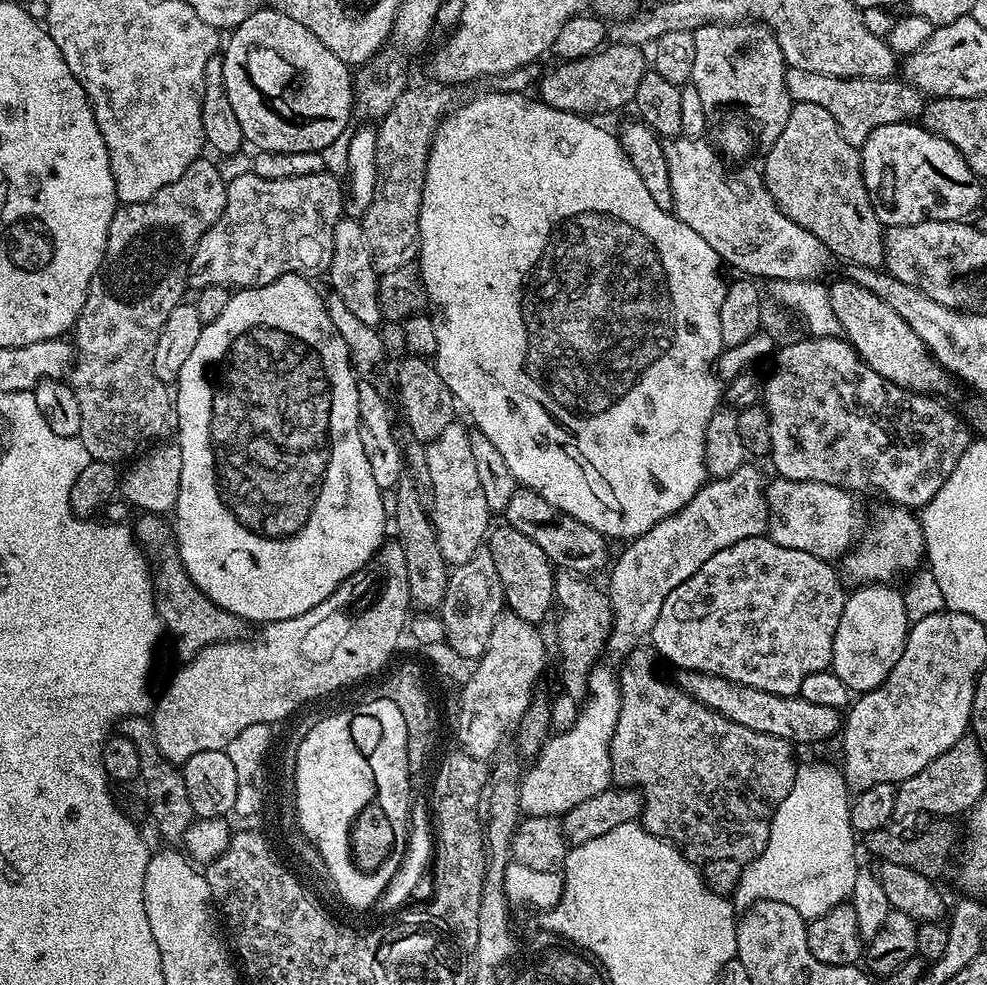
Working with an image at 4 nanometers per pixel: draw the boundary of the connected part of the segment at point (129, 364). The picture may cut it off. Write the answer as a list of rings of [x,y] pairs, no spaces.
[[[201,158],[195,160],[188,167],[186,174],[182,174],[182,178],[178,178],[178,182],[170,182],[170,186],[162,186],[162,190],[158,190],[158,194],[154,194],[154,198],[137,204],[120,204],[117,207],[114,218],[110,222],[110,234],[106,238],[104,257],[98,266],[96,277],[92,279],[92,284],[88,288],[88,297],[82,306],[80,317],[76,319],[74,325],[76,340],[74,339],[74,359],[72,361],[70,383],[74,394],[78,398],[78,410],[82,410],[82,426],[80,427],[79,438],[82,446],[86,446],[91,459],[101,460],[107,464],[116,464],[121,462],[120,460],[131,461],[145,445],[157,439],[155,436],[167,424],[169,427],[170,388],[169,385],[160,381],[158,374],[154,374],[152,369],[154,346],[158,346],[158,334],[162,334],[162,326],[166,326],[166,318],[170,318],[170,310],[174,310],[174,306],[178,306],[185,299],[184,292],[186,293],[188,282],[188,260],[191,258],[193,250],[198,246],[202,234],[206,234],[206,230],[210,230],[210,226],[214,226],[214,222],[218,222],[218,218],[222,218],[222,210],[226,210],[227,193],[228,185],[220,177],[219,167],[215,163],[211,164],[207,158]]]

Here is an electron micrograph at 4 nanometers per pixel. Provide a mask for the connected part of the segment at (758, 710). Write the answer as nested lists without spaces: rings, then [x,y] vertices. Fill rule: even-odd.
[[[681,669],[676,677],[677,687],[683,689],[688,696],[694,697],[710,709],[722,714],[739,725],[747,726],[750,730],[782,737],[789,743],[808,744],[822,742],[842,726],[842,716],[839,709],[830,706],[815,705],[798,696],[782,696],[770,694],[769,691],[755,690],[753,687],[742,687],[732,679],[722,678],[721,675],[711,675],[709,672],[696,672]]]

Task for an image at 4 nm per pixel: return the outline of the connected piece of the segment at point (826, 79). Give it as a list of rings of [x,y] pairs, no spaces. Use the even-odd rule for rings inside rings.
[[[788,68],[786,90],[795,103],[814,102],[822,110],[830,110],[842,138],[854,145],[861,145],[878,126],[902,124],[919,117],[924,111],[925,97],[919,88],[900,78],[863,80],[862,78],[834,78],[830,74],[814,74],[814,70]]]

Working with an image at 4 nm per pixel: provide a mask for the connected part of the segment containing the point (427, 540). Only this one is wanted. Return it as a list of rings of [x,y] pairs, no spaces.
[[[404,474],[394,489],[394,532],[396,539],[403,548],[406,557],[408,597],[413,607],[420,607],[424,612],[437,609],[445,598],[448,585],[449,567],[438,546],[436,529],[433,527],[431,517],[427,512],[424,500],[416,499],[412,490],[412,480]]]

